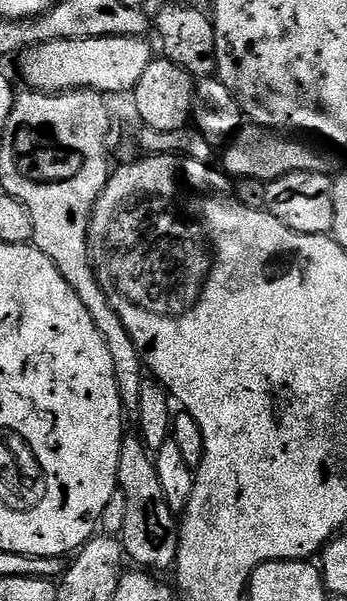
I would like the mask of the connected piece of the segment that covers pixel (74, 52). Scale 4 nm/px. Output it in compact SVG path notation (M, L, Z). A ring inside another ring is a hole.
M98 36L88 40L54 40L38 44L22 57L28 89L39 94L90 90L104 94L131 94L151 68L153 53L142 36Z

